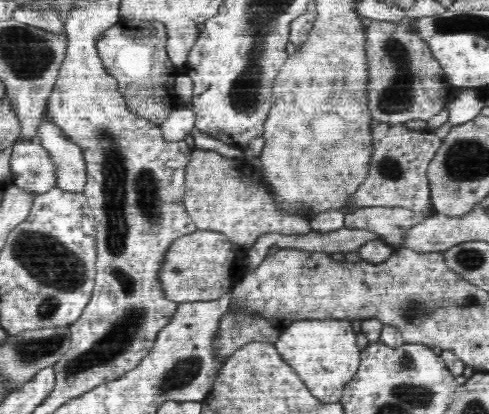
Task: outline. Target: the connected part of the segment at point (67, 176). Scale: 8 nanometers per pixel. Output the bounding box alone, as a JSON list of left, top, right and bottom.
[37,121,87,192]

